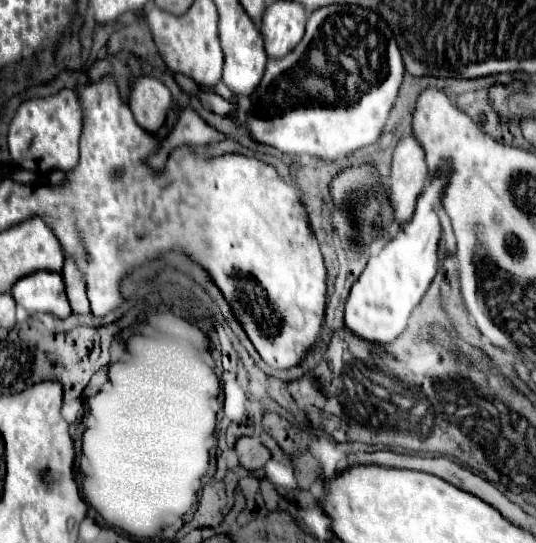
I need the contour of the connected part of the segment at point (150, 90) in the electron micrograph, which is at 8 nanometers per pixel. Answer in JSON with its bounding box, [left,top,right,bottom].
[129,77,171,133]

